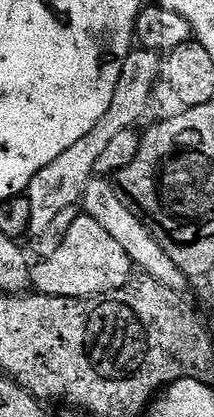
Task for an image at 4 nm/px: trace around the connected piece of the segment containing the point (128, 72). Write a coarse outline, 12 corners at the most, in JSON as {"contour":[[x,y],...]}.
{"contour":[[158,51],[123,60],[103,120],[31,180],[29,234],[77,206],[95,159],[134,129],[163,78]]}

